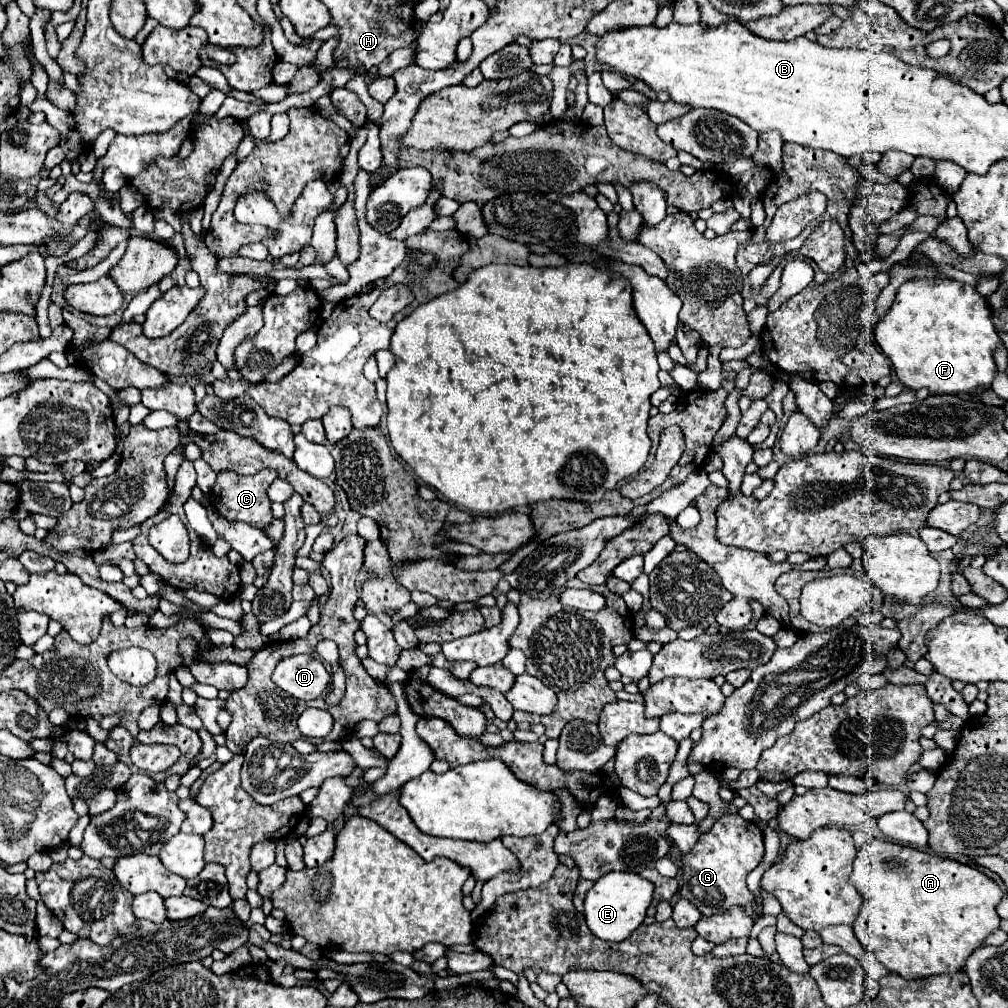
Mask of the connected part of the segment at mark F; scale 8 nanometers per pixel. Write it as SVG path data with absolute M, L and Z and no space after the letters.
M913 279L897 289L897 297L883 319L875 325L875 339L883 353L891 359L899 381L907 389L927 387L931 393L973 393L977 387L989 387L995 379L993 349L1001 343L987 301L973 285L955 279Z

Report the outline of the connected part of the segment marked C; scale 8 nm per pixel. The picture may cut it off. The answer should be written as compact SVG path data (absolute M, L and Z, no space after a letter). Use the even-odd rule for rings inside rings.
M263 469L263 471L249 475L249 477L241 477L231 471L223 471L221 475L217 475L217 481L213 485L211 505L213 505L213 509L217 509L217 513L221 513L229 521L243 521L243 523L263 529L273 521L267 489L275 479L277 479L277 473L273 469Z

